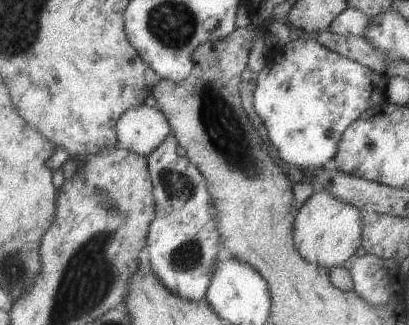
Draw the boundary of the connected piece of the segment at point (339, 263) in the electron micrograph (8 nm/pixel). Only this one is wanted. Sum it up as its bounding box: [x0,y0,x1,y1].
[295,192,364,270]

